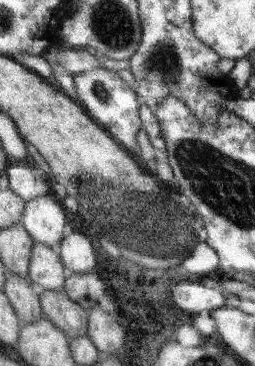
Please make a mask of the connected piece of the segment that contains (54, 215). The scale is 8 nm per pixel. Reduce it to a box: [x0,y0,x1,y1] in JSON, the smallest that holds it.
[20,196,68,249]

